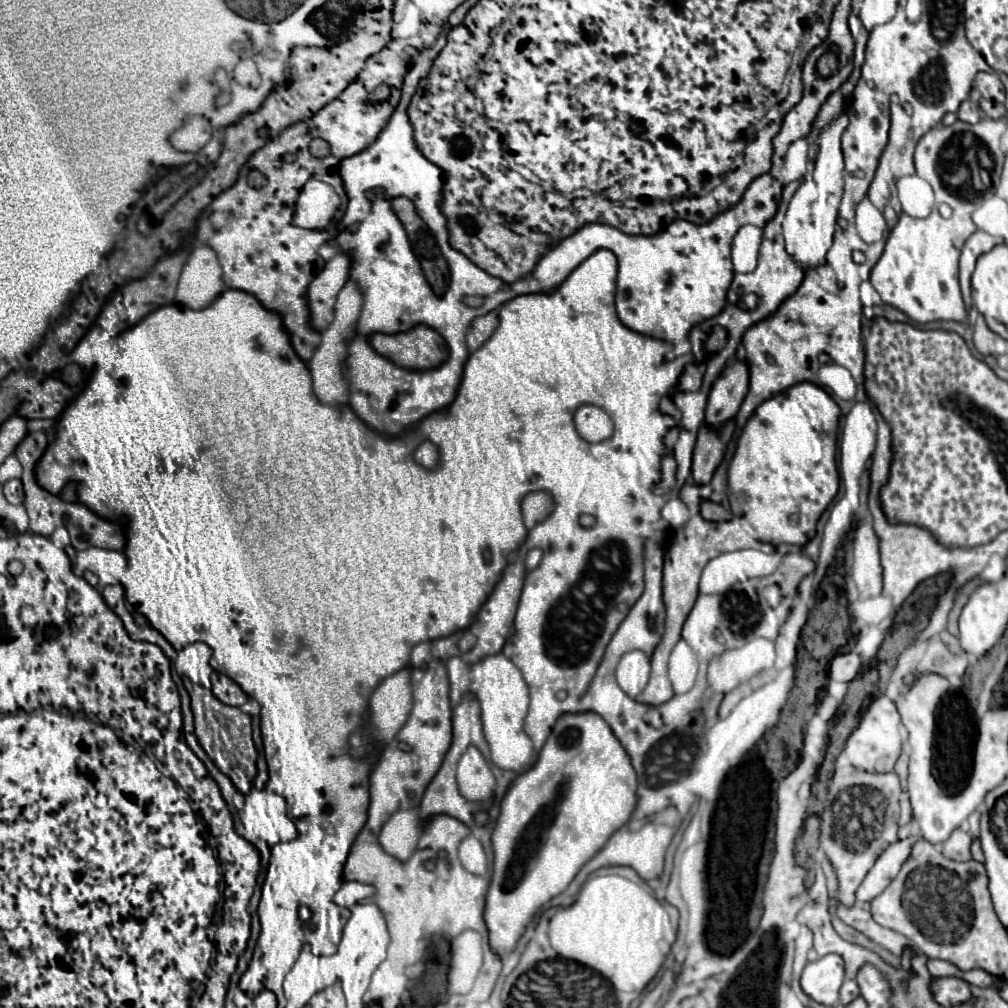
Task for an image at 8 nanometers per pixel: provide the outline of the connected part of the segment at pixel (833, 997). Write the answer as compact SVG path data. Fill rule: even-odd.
M825 955L807 963L801 975L803 991L821 1005L835 1005L845 979L845 961L841 955Z

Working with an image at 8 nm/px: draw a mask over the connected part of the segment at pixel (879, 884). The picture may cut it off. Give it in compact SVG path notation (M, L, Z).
M915 835L907 837L907 839L899 839L879 855L873 869L867 873L867 877L863 879L863 883L857 889L857 901L861 901L861 903L871 901L881 891L887 889L887 885L899 873L901 865L907 861L911 847L913 847L913 843L917 843L917 839L919 837L915 837Z

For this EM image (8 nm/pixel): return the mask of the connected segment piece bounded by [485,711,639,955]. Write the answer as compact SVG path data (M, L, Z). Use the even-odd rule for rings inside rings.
M593 711L563 713L535 765L509 785L493 827L493 885L487 891L485 923L495 953L505 955L515 947L537 909L567 889L579 869L631 819L637 801L637 773L605 719Z

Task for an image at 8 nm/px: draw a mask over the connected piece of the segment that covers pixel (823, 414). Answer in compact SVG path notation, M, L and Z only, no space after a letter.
M803 381L769 401L763 401L749 417L729 463L727 497L733 513L749 519L759 541L773 545L805 545L815 537L817 521L839 491L839 471L835 461L839 413L839 405L823 387Z

